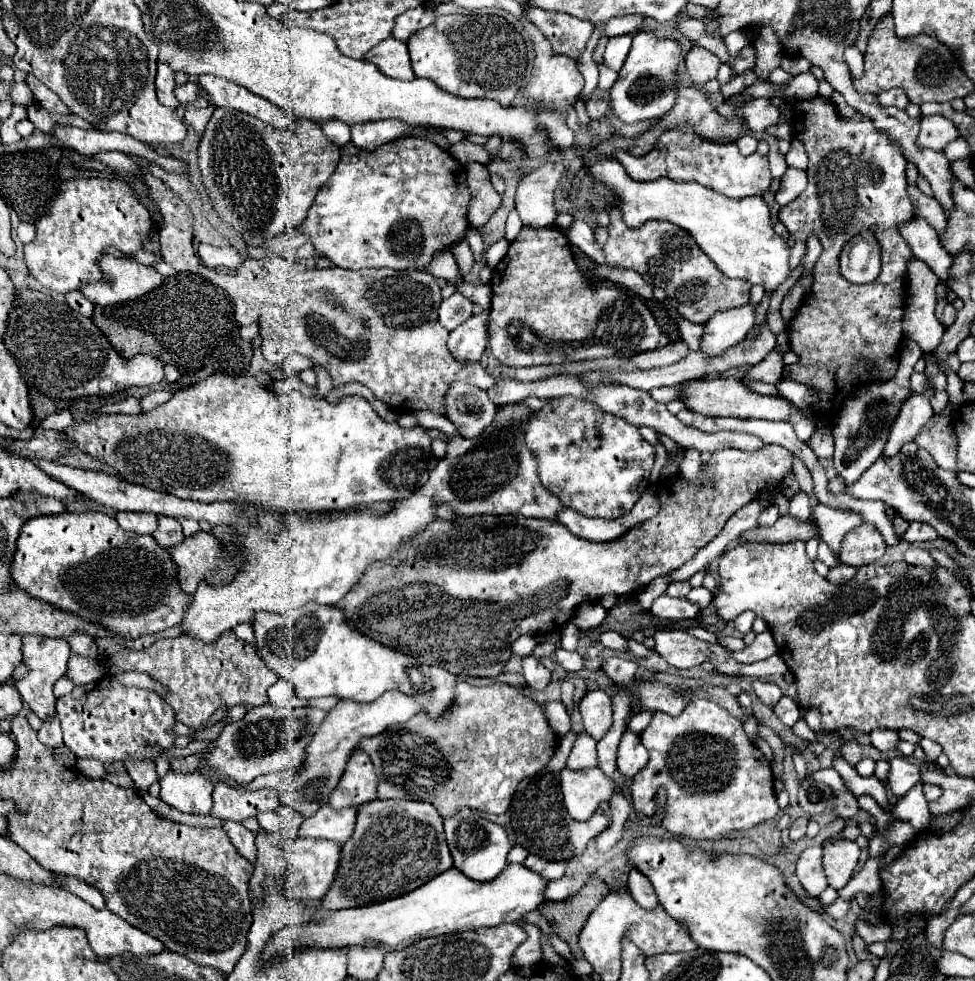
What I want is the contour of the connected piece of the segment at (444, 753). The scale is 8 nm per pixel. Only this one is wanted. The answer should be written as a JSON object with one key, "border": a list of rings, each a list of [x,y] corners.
{"border":[[[456,682],[456,696],[446,708],[444,716],[430,718],[426,712],[418,712],[408,722],[390,726],[382,734],[362,738],[360,748],[374,762],[378,774],[378,798],[402,798],[430,802],[442,818],[456,814],[462,806],[482,810],[488,814],[504,814],[510,806],[510,798],[520,780],[542,770],[556,752],[558,736],[548,726],[540,704],[526,696],[526,690],[510,684],[472,686],[468,682]]]}

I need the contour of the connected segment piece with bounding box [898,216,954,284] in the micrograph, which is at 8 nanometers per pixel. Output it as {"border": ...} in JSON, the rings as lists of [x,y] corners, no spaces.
{"border":[[[914,216],[898,230],[902,230],[902,238],[906,238],[906,244],[912,248],[912,254],[924,260],[932,268],[932,272],[940,278],[940,282],[950,284],[954,280],[950,274],[952,258],[944,252],[944,248],[938,242],[936,230],[924,218]]]}

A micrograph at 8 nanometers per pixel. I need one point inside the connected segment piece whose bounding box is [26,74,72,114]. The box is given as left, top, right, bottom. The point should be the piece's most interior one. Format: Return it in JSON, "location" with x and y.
{"location":[45,98]}

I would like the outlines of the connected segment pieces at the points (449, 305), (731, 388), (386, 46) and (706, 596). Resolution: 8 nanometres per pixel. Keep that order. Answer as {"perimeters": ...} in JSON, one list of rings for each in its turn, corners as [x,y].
{"perimeters":[[[[454,292],[450,298],[442,300],[440,310],[438,310],[438,320],[442,322],[446,330],[454,330],[470,316],[472,316],[472,302],[460,292]]],[[[704,378],[692,380],[684,386],[684,404],[686,408],[706,414],[706,416],[732,416],[732,418],[762,418],[762,420],[784,420],[788,422],[794,404],[782,396],[760,396],[736,378]]],[[[392,36],[382,40],[376,48],[372,48],[364,60],[376,64],[390,78],[398,78],[398,80],[412,80],[414,78],[406,42],[396,40]]],[[[692,588],[690,590],[690,594],[688,594],[688,598],[692,600],[692,602],[696,602],[696,606],[700,608],[700,610],[704,610],[704,608],[708,608],[708,604],[712,602],[712,594],[706,590],[706,588]]]]}

